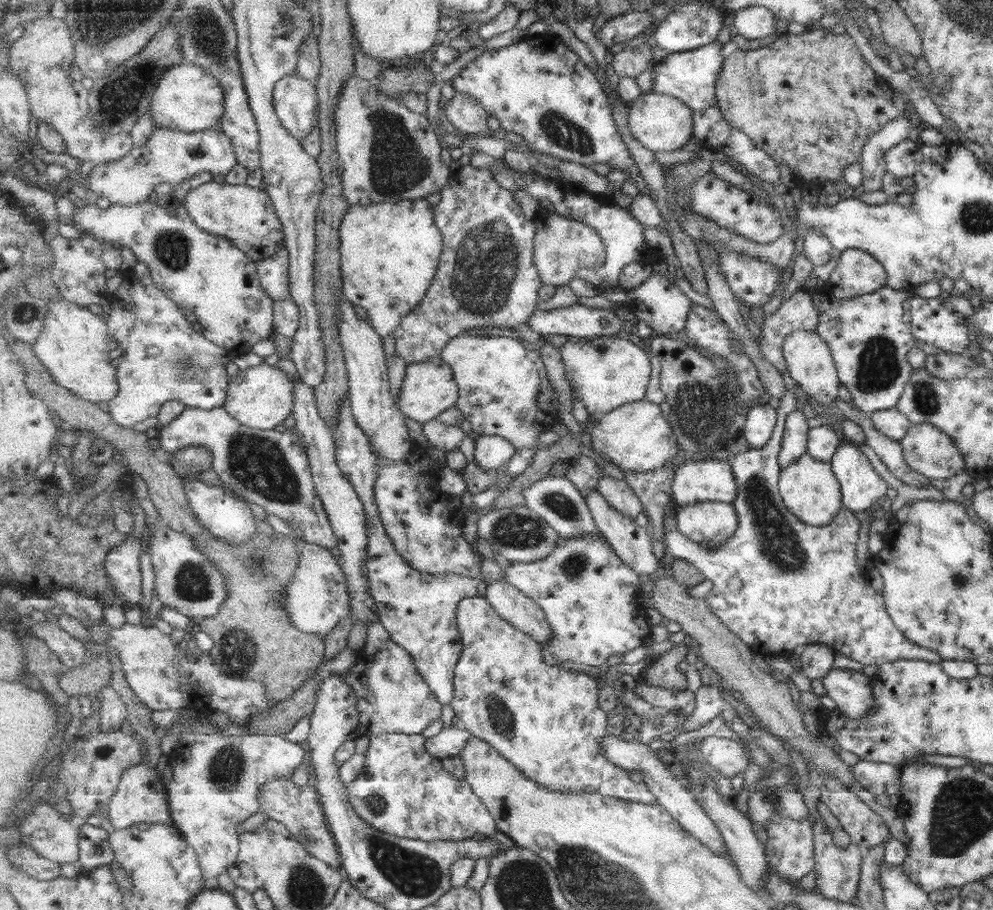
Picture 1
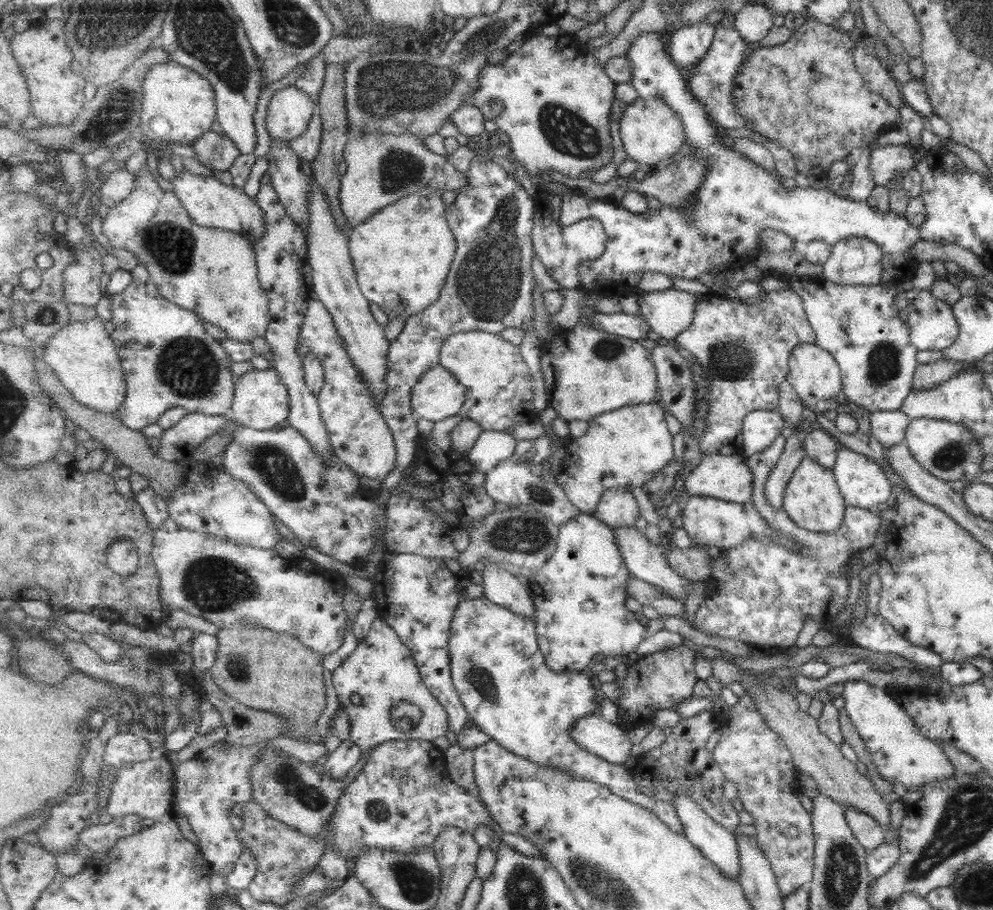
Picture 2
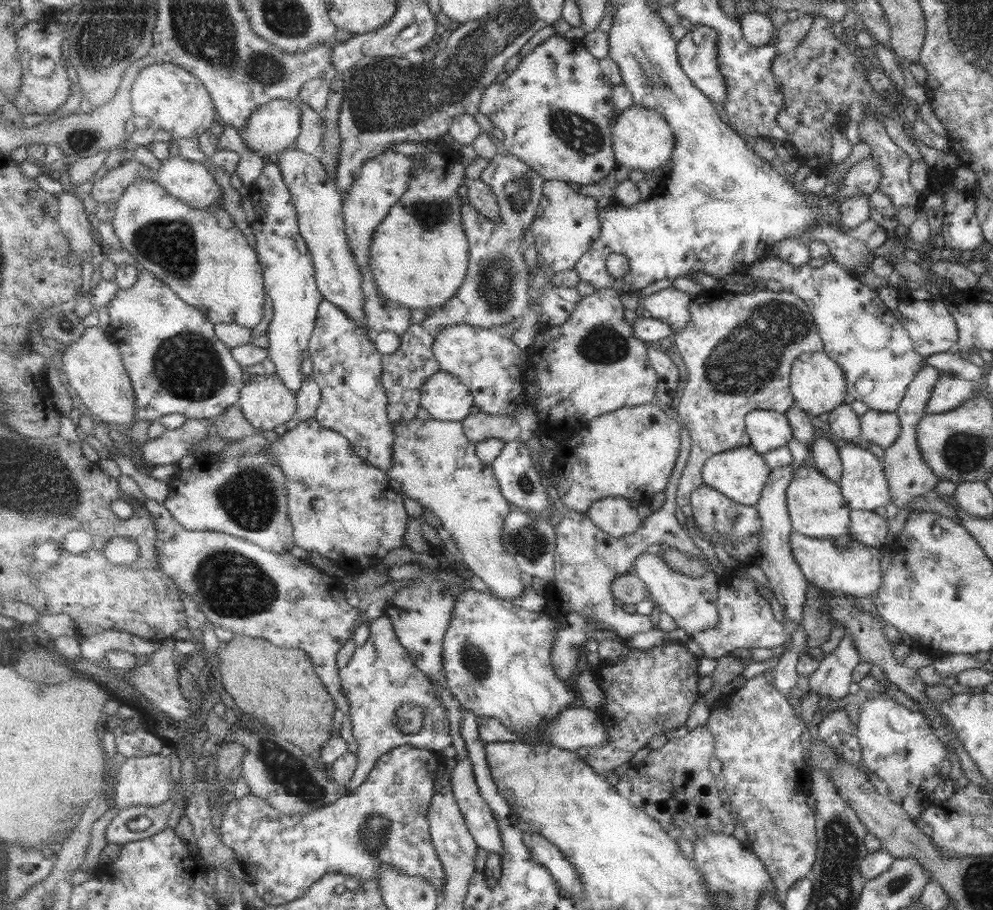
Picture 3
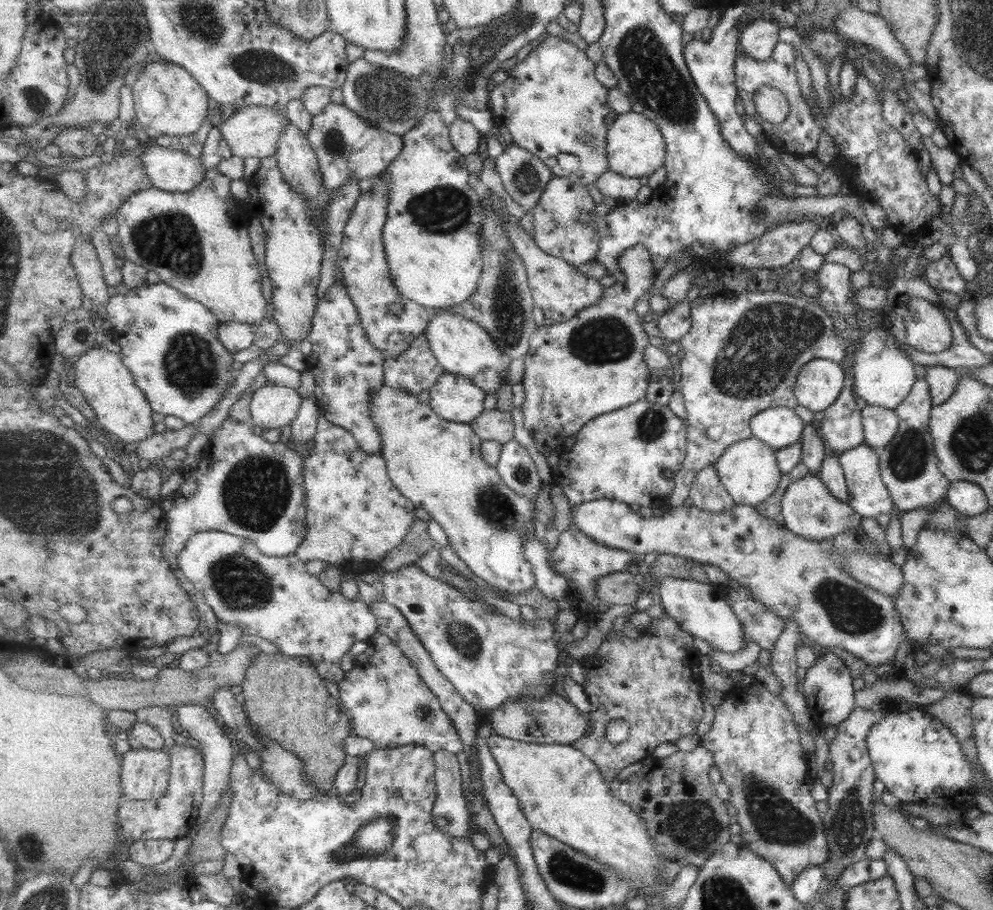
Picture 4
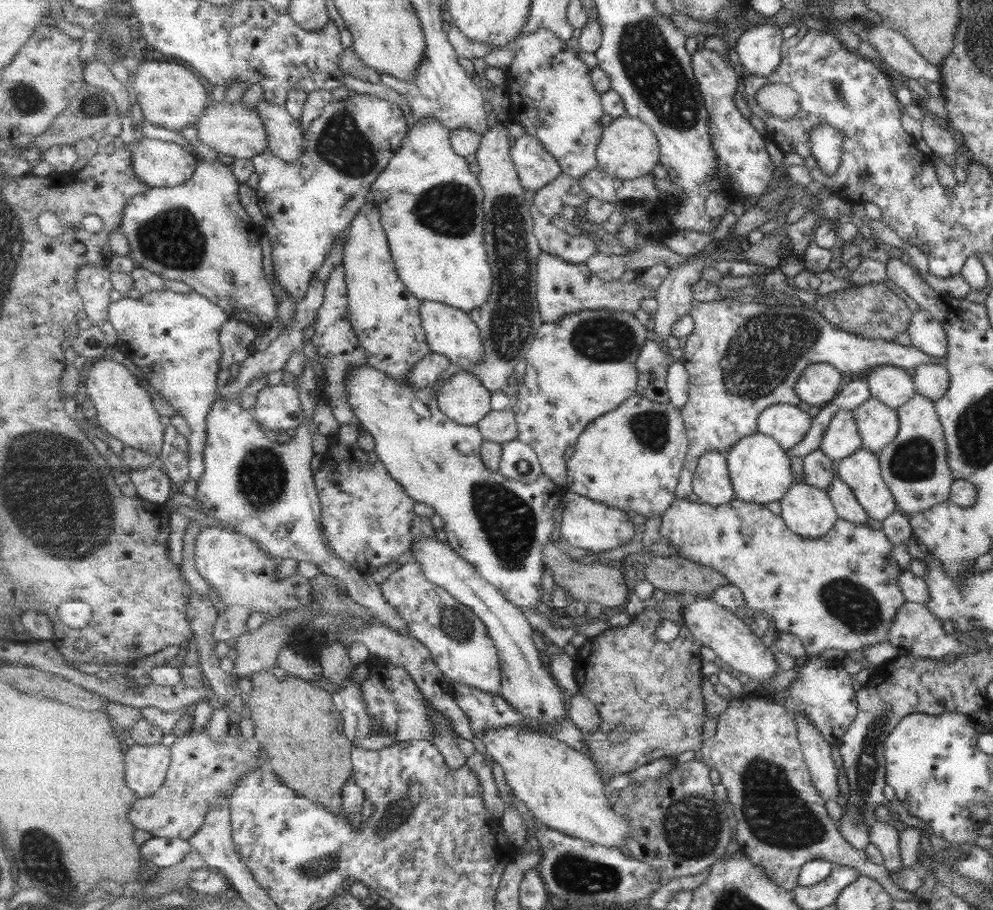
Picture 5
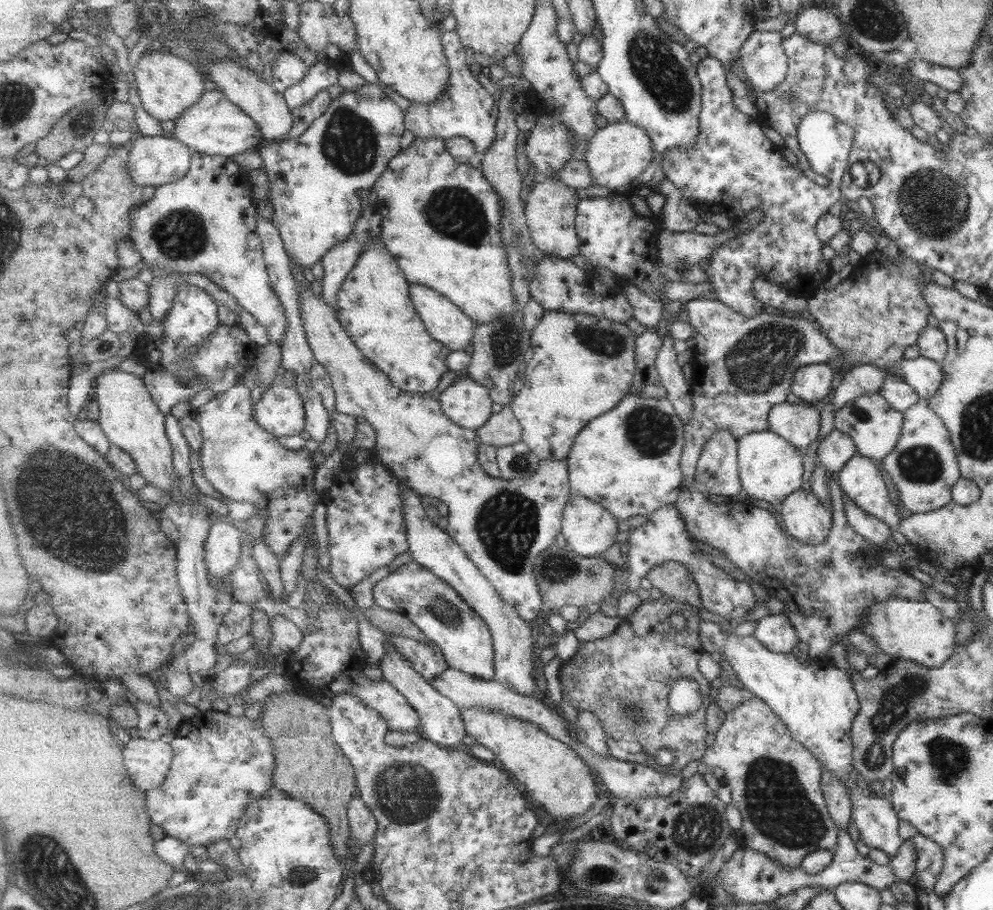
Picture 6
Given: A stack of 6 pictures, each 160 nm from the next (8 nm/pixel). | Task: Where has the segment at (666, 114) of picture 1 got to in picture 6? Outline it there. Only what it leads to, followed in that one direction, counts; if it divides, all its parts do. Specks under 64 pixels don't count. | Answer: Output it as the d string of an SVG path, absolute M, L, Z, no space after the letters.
M625 120L608 123L595 134L585 153L585 162L592 170L595 184L618 192L640 179L640 176L649 169L653 163L653 154L655 154L653 151L653 142L648 133Z

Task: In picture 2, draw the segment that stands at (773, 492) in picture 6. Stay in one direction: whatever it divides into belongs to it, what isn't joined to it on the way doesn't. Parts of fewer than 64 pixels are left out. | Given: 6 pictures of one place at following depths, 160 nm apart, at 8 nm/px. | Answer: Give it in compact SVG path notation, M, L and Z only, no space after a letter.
M743 453L737 455L707 455L684 480L684 488L690 496L712 496L713 498L745 504L754 495L754 476Z

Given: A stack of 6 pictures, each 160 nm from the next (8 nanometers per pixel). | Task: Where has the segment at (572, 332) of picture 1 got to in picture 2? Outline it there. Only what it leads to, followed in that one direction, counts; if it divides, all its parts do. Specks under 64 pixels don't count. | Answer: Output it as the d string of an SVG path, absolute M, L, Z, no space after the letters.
M597 313L592 316L592 324L597 330L604 330L617 336L633 340L641 340L647 338L647 334L651 332L652 326L639 314L613 313L605 314Z

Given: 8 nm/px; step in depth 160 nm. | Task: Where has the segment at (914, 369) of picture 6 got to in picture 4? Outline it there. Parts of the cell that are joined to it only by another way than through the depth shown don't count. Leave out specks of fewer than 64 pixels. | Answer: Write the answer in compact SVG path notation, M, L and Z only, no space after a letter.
M941 365L929 366L924 381L927 383L932 406L937 406L949 399L958 381L958 371Z

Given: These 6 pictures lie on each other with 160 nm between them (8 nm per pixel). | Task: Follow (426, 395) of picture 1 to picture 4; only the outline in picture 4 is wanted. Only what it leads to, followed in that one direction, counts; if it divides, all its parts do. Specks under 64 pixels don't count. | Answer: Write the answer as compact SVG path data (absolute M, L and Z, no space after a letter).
M446 372L429 389L433 410L445 420L473 422L485 410L485 394L471 379Z

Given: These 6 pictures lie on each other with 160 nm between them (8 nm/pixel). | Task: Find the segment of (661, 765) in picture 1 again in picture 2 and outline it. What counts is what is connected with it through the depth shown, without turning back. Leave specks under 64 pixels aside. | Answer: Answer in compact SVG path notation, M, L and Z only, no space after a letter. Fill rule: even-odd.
M599 711L578 720L572 735L577 744L613 764L622 765L631 758L633 742L626 730L609 722ZM677 795L672 803L682 820L684 833L688 836L688 839L694 845L697 845L697 848L700 848L705 856L709 857L709 860L719 866L725 876L729 876L731 880L735 880L737 884L741 885L741 882L739 882L739 876L741 876L740 848L732 830L713 820L713 817L709 816L709 813L705 812L690 796Z

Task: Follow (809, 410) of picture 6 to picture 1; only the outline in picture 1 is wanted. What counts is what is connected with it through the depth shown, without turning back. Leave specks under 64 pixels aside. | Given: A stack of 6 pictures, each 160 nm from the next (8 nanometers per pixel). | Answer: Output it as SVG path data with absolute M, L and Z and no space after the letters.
M763 402L748 410L741 434L750 448L763 448L772 439L776 424L776 409Z

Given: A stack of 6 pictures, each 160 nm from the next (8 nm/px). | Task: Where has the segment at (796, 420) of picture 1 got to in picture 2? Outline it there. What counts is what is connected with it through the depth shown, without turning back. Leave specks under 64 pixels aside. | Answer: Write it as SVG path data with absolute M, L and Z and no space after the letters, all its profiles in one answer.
M794 428L794 431L784 439L784 450L781 451L776 467L770 472L766 482L766 495L776 509L783 509L782 496L785 485L804 456L800 439L802 432L803 430Z

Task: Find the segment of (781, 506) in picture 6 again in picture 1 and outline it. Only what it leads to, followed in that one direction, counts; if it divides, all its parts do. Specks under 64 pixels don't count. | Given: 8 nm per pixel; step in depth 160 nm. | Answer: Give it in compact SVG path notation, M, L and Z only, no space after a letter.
M807 453L796 461L789 463L778 472L778 493L790 513L793 513L805 524L820 527L835 518L843 508L841 502L840 483L832 472L831 465Z

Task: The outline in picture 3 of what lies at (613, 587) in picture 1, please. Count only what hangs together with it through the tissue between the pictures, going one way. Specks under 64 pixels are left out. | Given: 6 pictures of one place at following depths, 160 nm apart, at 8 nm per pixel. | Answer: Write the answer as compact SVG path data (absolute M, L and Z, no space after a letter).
M681 426L681 452L671 472L669 486L663 492L664 502L659 510L644 512L641 526L633 534L622 537L613 536L599 528L587 513L565 508L556 526L558 539L555 578L540 586L540 593L546 599L543 612L561 623L561 630L559 630L561 636L557 638L557 642L553 643L552 657L557 677L561 677L564 681L571 681L571 676L580 669L578 667L580 663L583 663L582 657L587 651L587 641L599 643L603 640L616 640L626 643L635 634L657 629L657 623L654 624L651 618L640 613L625 612L621 606L619 608L615 604L616 598L613 598L612 585L616 582L616 578L633 572L634 564L641 553L657 550L660 544L668 544L685 554L701 557L707 563L703 552L695 546L687 529L681 527L675 516L678 506L676 501L678 486L690 453L691 442L689 430L686 426Z

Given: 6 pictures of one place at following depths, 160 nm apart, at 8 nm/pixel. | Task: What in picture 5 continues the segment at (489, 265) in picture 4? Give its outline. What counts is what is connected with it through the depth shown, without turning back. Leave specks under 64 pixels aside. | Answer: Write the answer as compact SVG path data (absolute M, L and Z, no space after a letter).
M508 121L498 122L482 136L476 155L480 167L478 177L485 194L485 244L495 280L489 300L481 308L474 308L470 312L482 332L485 345L482 362L478 362L471 372L475 373L491 392L507 386L509 376L515 374L515 366L519 362L526 360L526 354L544 323L536 289L537 262L543 250L534 233L534 218L530 205L527 205L525 200L525 188L521 185L519 171L511 157L514 140L507 131L507 123Z

